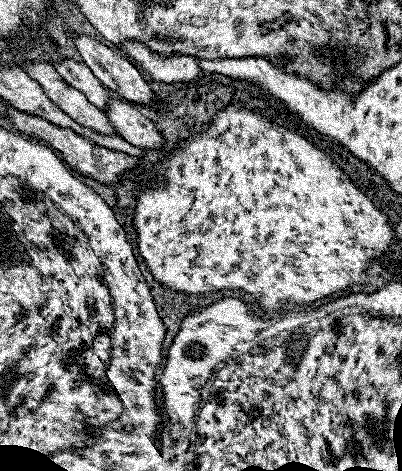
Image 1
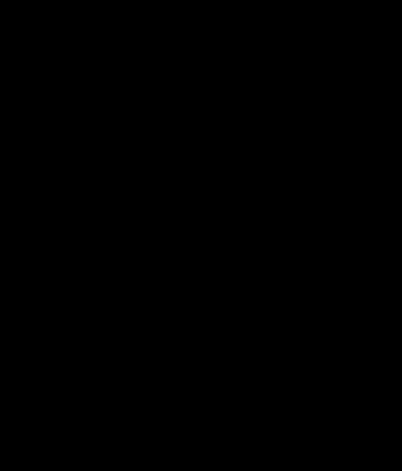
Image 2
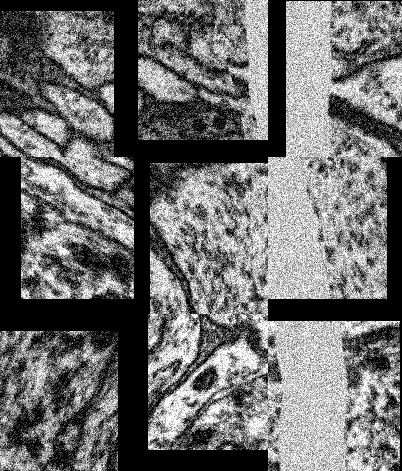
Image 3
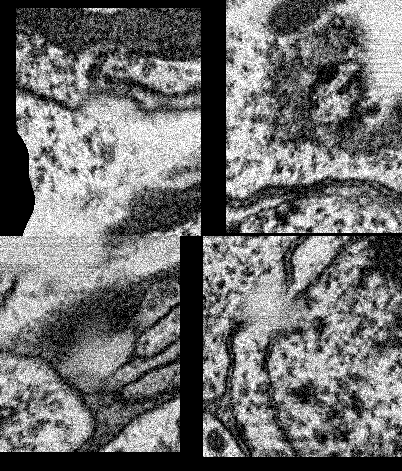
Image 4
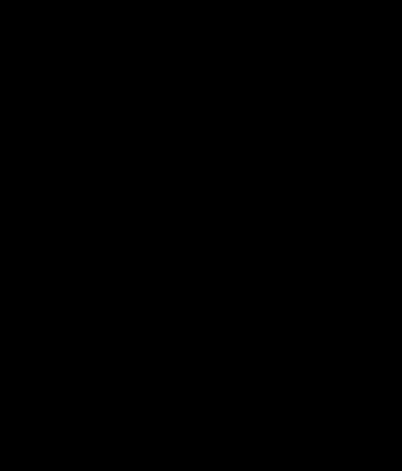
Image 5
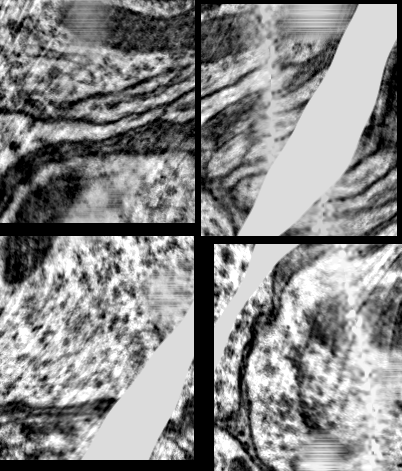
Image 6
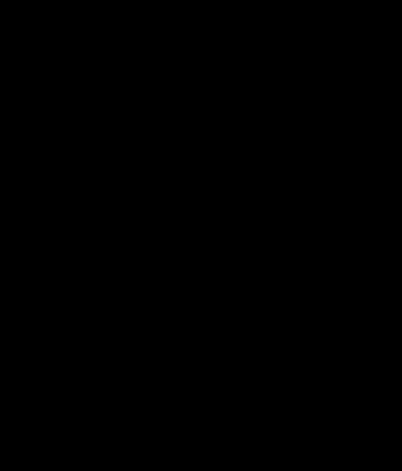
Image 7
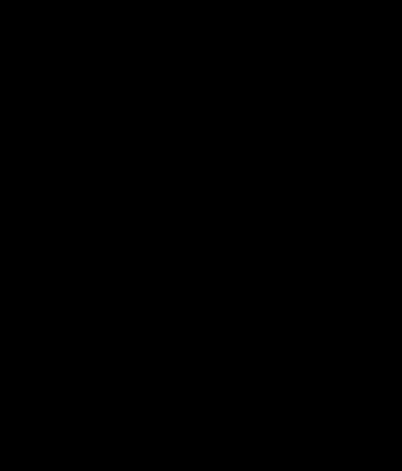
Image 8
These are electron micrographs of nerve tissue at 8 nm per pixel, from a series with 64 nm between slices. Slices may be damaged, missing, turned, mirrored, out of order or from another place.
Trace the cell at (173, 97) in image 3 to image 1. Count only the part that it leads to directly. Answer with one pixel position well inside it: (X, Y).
(182, 69)

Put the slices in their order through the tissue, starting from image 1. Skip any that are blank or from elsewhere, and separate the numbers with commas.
1, 3, 6, 4

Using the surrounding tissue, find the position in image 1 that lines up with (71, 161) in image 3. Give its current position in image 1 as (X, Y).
(60, 140)

